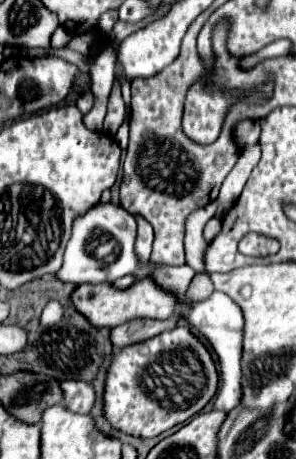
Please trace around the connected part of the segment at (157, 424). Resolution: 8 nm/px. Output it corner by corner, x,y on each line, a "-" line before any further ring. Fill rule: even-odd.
175,327
113,355
103,389
103,417
131,437
157,437
197,415
215,393
217,371
209,351
187,327

